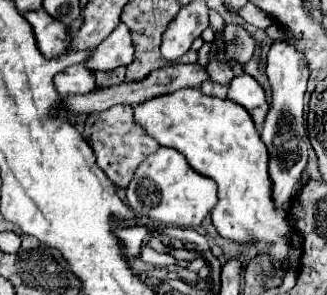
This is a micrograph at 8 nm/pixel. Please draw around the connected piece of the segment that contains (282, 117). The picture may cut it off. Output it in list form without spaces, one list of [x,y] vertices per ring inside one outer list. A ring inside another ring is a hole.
[[[274,41],[270,51],[268,51],[268,79],[272,87],[272,101],[270,101],[270,111],[266,117],[266,123],[262,127],[262,141],[268,147],[270,153],[270,163],[268,163],[268,173],[272,181],[272,201],[278,211],[284,209],[284,203],[290,201],[294,187],[302,179],[302,171],[308,161],[308,151],[304,143],[304,109],[302,109],[302,99],[306,93],[306,81],[308,81],[308,67],[306,59],[302,53],[294,51],[284,41]]]

